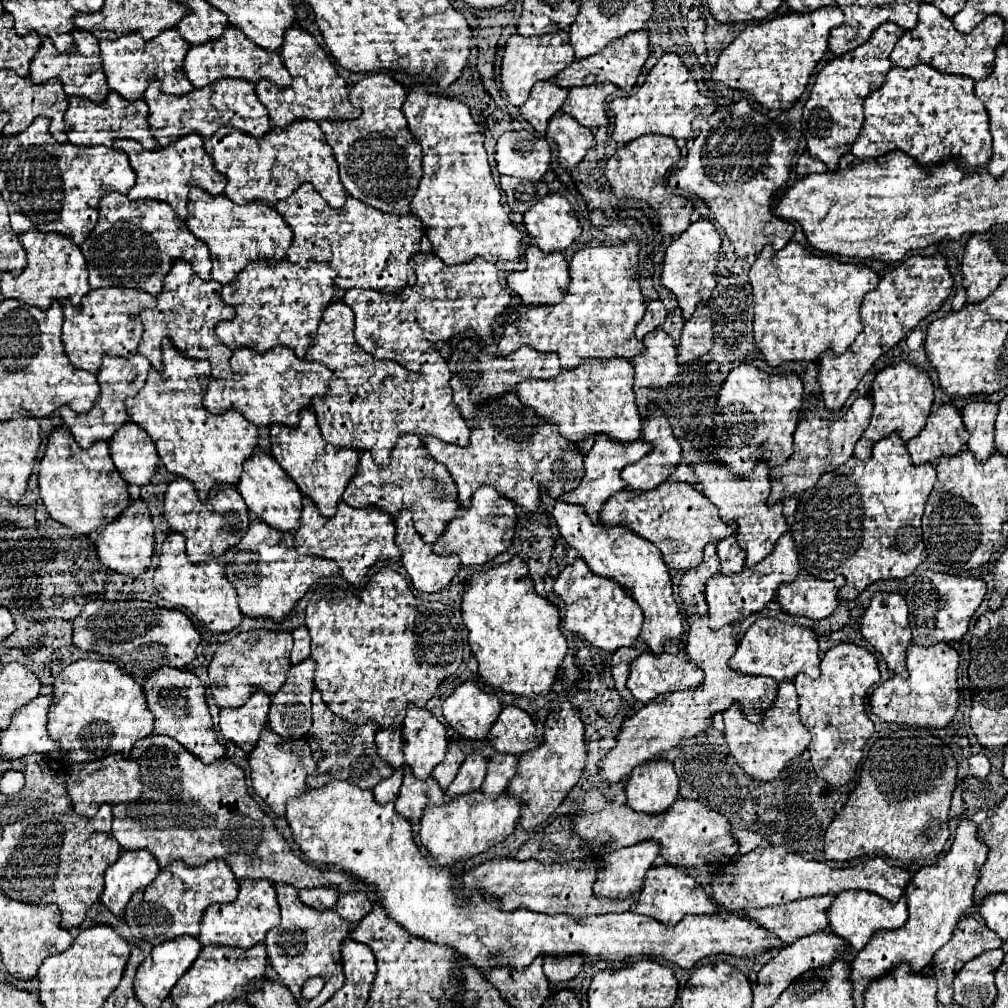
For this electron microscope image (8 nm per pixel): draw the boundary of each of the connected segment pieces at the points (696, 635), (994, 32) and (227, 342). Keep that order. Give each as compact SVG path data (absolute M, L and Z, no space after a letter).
M702 566L688 570L678 586L678 596L682 602L682 610L686 616L686 622L690 626L688 642L686 642L686 654L690 660L704 670L706 678L700 690L688 690L688 692L672 692L666 696L660 696L646 706L642 706L634 716L626 718L622 724L622 730L616 738L616 746L600 760L600 778L606 784L616 784L620 780L626 780L630 772L640 766L642 762L654 760L658 754L672 750L682 740L698 736L704 732L710 724L710 718L716 712L728 710L734 702L740 704L740 710L746 716L758 716L762 710L768 710L778 696L778 682L774 678L766 676L746 676L732 672L728 668L728 660L736 652L738 640L732 636L732 626L724 626L718 632L712 632L708 626L708 606L704 600L704 584L708 578L716 574L712 566L706 566L708 572L702 570Z
M922 4L918 12L918 26L910 32L904 32L904 36L898 40L896 48L890 54L890 60L898 68L912 68L918 64L928 64L934 70L946 72L946 74L960 74L970 76L972 80L982 80L990 76L990 70L994 68L996 58L996 46L1004 42L1004 20L996 14L980 22L972 34L958 34L958 30L952 26L952 20L946 18L936 6Z
M288 260L250 262L236 282L222 288L222 300L236 310L236 318L232 322L220 322L216 336L230 350L252 348L262 354L274 346L288 346L298 358L304 358L322 320L322 312L332 302L334 278L336 274L326 262L308 262L306 268Z

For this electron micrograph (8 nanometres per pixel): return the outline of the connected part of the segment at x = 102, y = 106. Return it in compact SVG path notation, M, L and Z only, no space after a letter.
M110 92L106 102L90 102L88 98L70 98L70 106L66 110L66 134L76 146L112 146L114 140L126 138L136 140L144 146L144 150L156 150L158 142L150 134L148 126L148 106L144 100L128 102L120 94Z

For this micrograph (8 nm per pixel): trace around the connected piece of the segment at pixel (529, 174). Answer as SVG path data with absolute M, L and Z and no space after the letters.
M528 130L506 132L496 144L496 168L500 174L538 182L550 164L550 146Z

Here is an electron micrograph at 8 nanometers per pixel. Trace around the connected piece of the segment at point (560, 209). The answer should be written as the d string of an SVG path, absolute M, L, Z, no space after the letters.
M548 194L528 208L524 212L524 226L544 252L562 252L582 234L570 202L560 194Z

